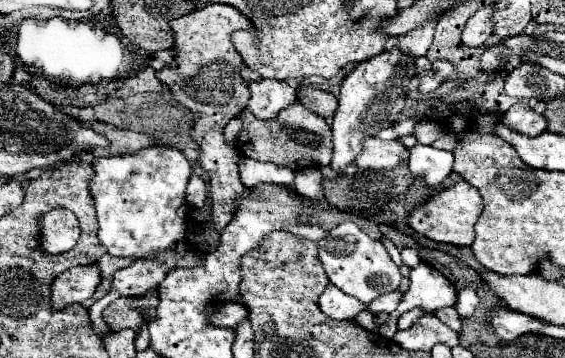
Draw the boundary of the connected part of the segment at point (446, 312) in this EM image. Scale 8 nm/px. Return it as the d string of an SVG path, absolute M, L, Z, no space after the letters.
M439 308L439 310L435 310L435 316L437 316L443 324L447 324L449 328L453 328L455 332L461 332L463 324L461 324L461 318L459 318L459 314L457 314L455 308Z

